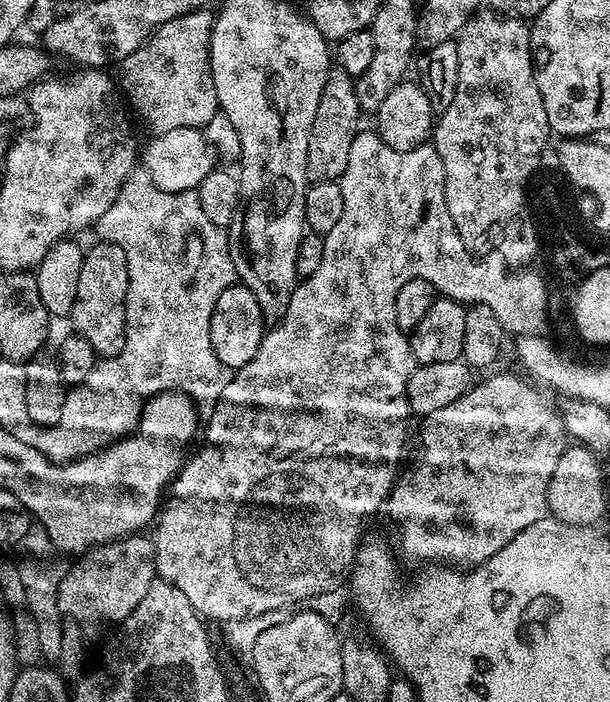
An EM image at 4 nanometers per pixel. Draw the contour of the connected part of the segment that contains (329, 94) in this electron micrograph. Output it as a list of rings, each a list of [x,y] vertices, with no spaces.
[[[338,66],[329,67],[326,86],[322,86],[322,98],[318,98],[314,126],[310,126],[310,146],[306,150],[306,174],[312,184],[339,181],[350,158],[350,145],[361,127],[360,116],[362,110],[358,106],[355,79]]]

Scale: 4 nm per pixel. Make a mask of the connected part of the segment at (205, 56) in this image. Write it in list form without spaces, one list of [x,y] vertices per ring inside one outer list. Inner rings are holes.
[[[208,8],[182,14],[182,18],[174,18],[174,22],[166,22],[156,29],[141,48],[123,60],[119,87],[131,111],[144,119],[149,133],[203,129],[218,112],[220,103],[214,90],[210,62],[213,23],[214,16]]]

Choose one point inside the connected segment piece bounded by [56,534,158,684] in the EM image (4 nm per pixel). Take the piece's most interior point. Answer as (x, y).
(104, 586)

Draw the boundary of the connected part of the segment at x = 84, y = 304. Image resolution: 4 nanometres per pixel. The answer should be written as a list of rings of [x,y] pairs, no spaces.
[[[96,242],[84,253],[78,288],[70,315],[75,335],[86,338],[94,346],[97,357],[117,356],[126,342],[126,294],[128,293],[128,267],[122,246]]]

